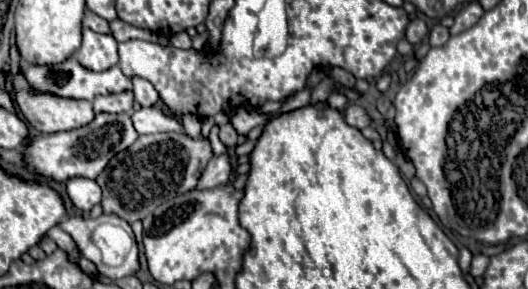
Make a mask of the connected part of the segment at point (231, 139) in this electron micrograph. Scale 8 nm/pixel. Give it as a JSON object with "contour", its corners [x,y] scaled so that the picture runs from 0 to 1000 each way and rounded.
{"contour":[[[430,422],[430,429],[419,436],[419,450],[415,450],[415,478],[419,478],[419,491],[422,491],[430,512],[449,505],[449,450],[441,443],[438,422]]]}

